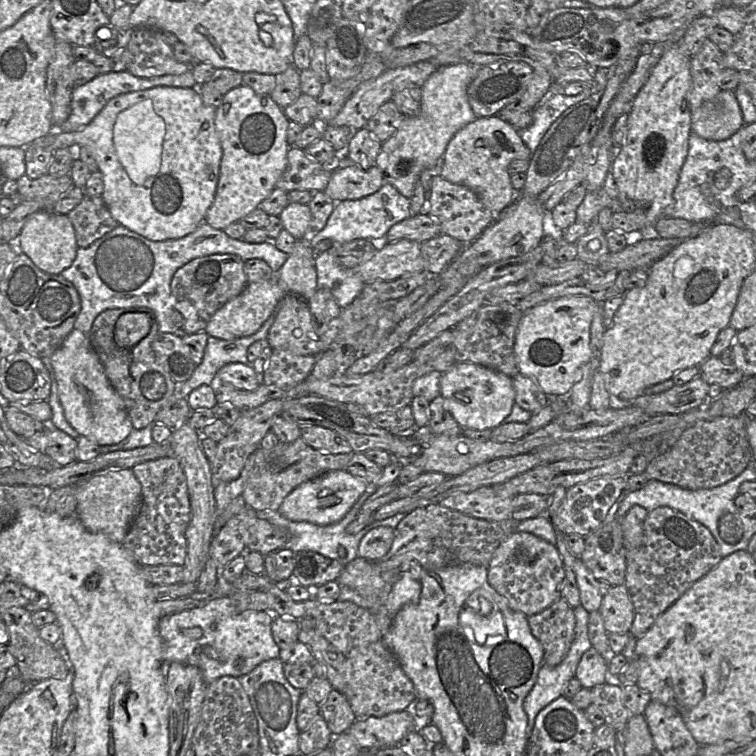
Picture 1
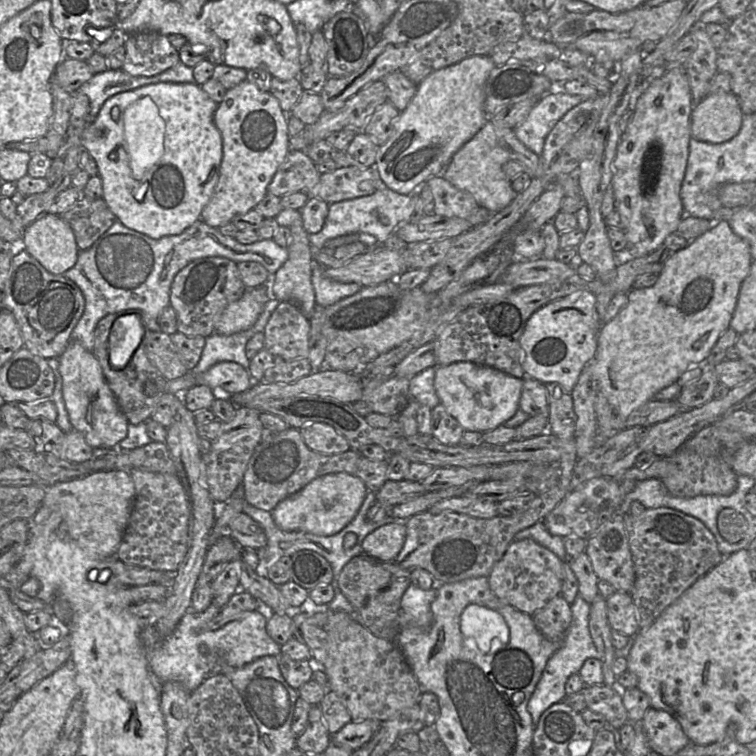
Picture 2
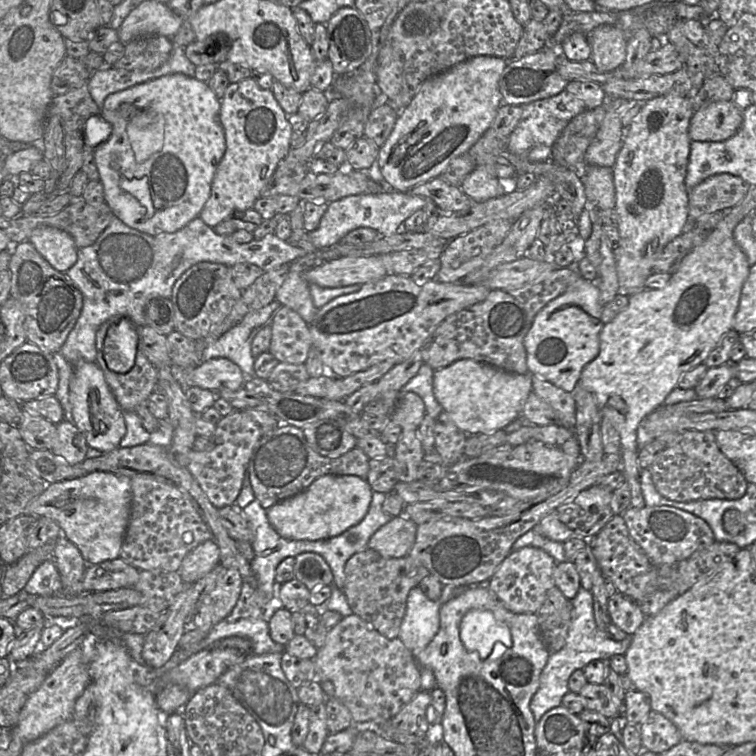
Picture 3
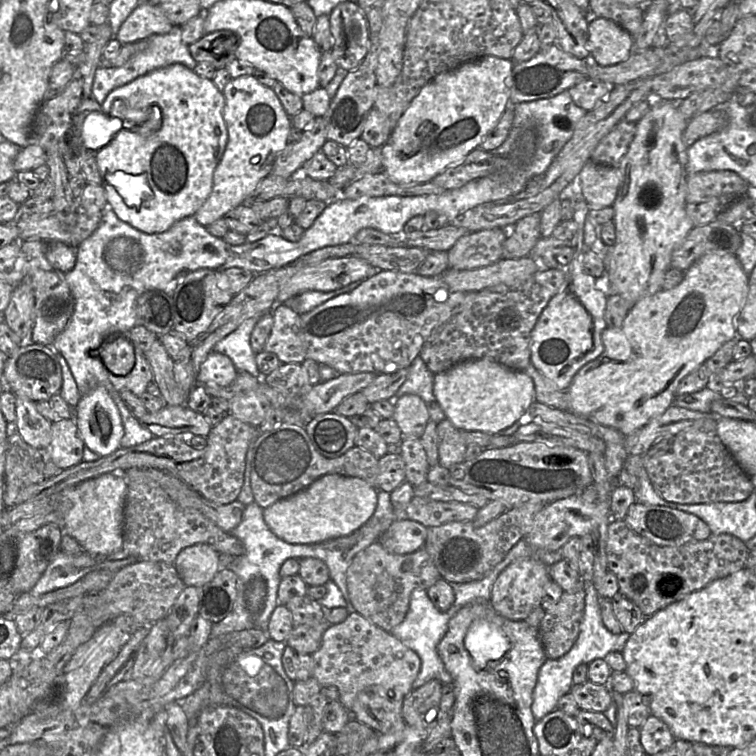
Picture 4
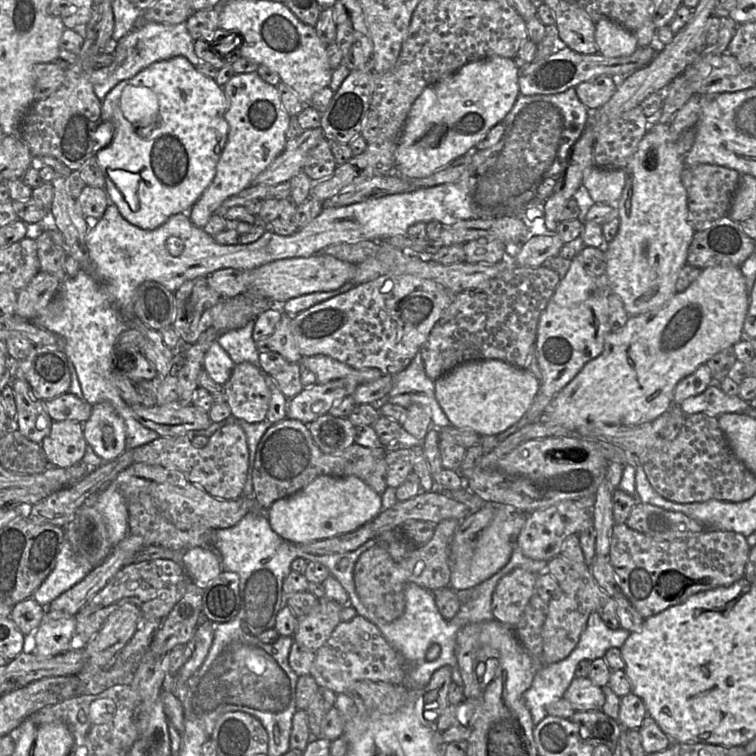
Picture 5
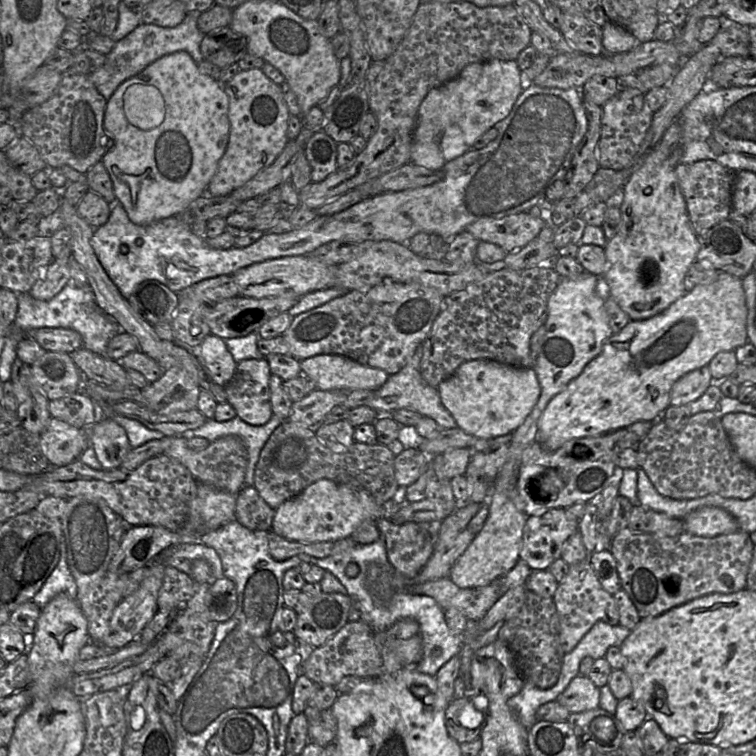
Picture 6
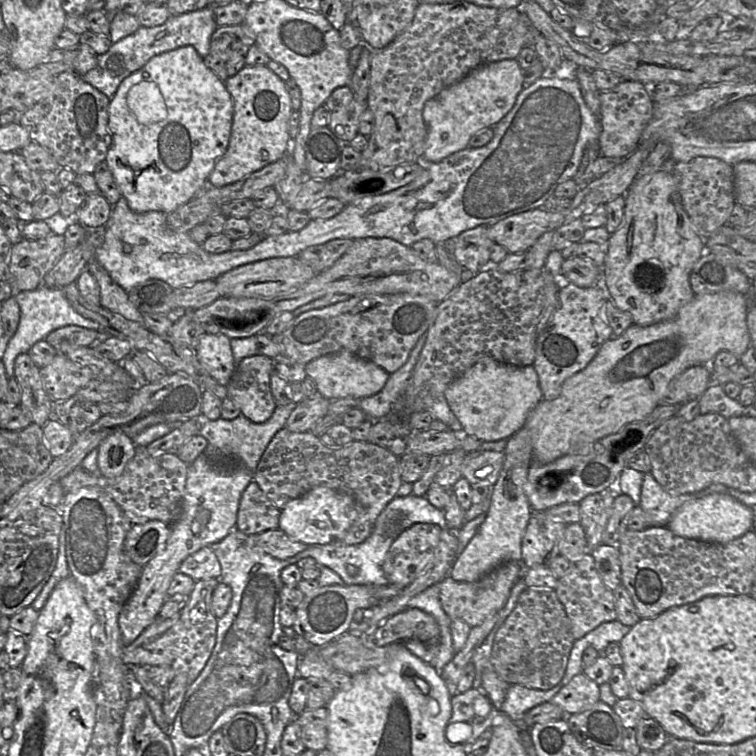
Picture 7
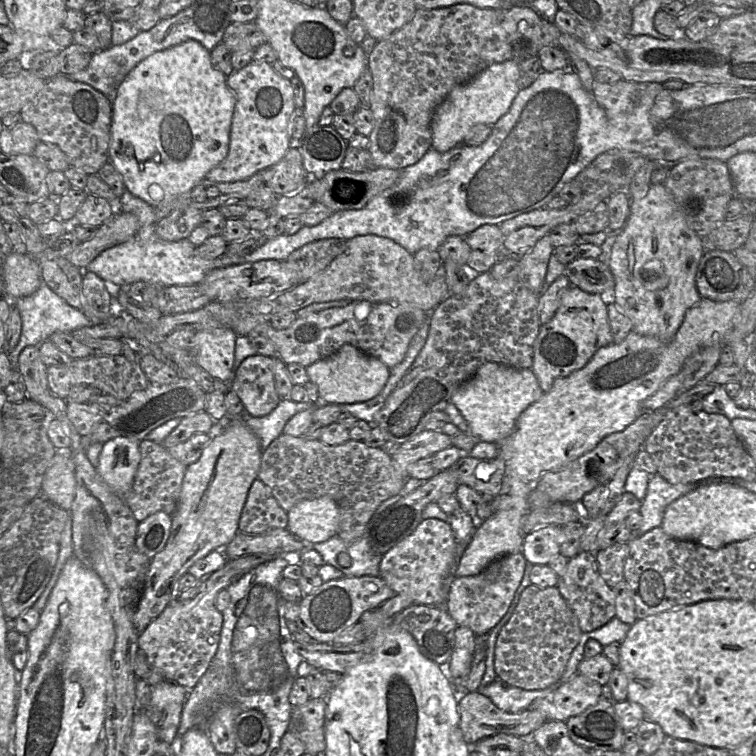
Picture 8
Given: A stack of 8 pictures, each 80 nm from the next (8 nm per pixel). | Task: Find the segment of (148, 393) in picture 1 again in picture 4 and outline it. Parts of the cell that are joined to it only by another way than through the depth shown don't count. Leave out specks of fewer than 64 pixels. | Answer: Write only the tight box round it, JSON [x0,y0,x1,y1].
[108,350,154,397]

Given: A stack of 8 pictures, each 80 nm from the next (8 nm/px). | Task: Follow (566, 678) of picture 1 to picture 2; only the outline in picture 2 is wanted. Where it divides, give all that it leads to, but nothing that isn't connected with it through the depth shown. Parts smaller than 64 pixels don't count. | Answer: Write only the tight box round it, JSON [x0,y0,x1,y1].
[527,594,602,725]

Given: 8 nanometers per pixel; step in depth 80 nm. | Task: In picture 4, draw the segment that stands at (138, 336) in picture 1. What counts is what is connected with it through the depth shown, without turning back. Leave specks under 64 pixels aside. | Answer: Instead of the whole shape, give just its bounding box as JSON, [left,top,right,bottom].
[100,334,135,375]

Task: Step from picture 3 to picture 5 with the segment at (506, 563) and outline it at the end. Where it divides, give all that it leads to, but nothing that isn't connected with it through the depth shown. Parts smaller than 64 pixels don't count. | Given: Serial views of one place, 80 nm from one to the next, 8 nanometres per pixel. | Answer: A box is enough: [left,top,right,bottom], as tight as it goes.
[491,568,536,626]

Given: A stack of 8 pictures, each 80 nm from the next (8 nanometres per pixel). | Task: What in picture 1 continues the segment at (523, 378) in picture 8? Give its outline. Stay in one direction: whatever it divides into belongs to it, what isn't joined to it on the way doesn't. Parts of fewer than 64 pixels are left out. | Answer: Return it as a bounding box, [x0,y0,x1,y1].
[440,362,515,430]

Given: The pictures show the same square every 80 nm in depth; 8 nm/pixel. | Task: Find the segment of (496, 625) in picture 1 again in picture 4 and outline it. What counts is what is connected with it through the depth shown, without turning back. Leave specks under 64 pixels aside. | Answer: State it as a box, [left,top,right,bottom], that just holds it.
[464,619,510,669]

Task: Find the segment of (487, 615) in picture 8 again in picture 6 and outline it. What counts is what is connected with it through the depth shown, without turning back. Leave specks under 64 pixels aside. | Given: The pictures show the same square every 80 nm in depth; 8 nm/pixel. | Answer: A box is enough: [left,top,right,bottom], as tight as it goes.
[407,577,505,621]

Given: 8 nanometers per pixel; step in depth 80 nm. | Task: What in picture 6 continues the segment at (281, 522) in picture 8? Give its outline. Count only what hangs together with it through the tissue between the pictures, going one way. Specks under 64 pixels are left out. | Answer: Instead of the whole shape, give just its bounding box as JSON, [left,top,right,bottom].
[235,486,275,531]

